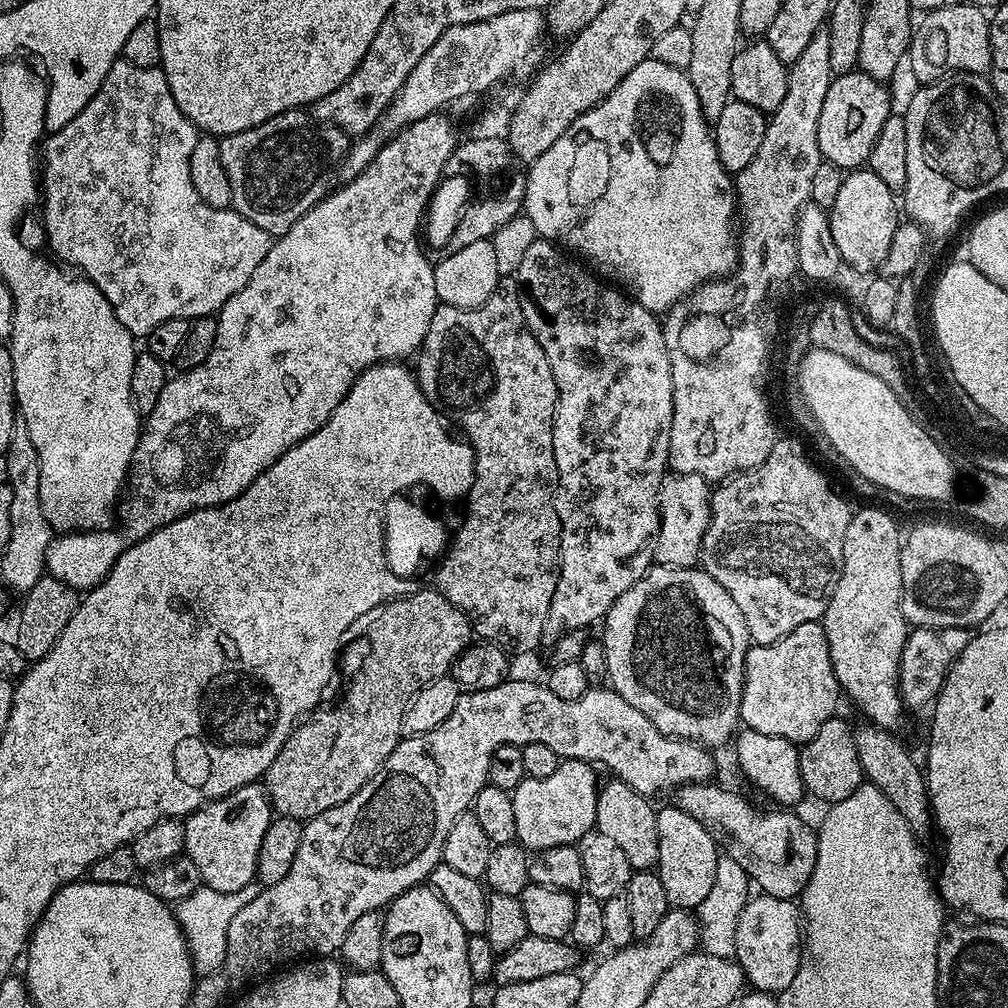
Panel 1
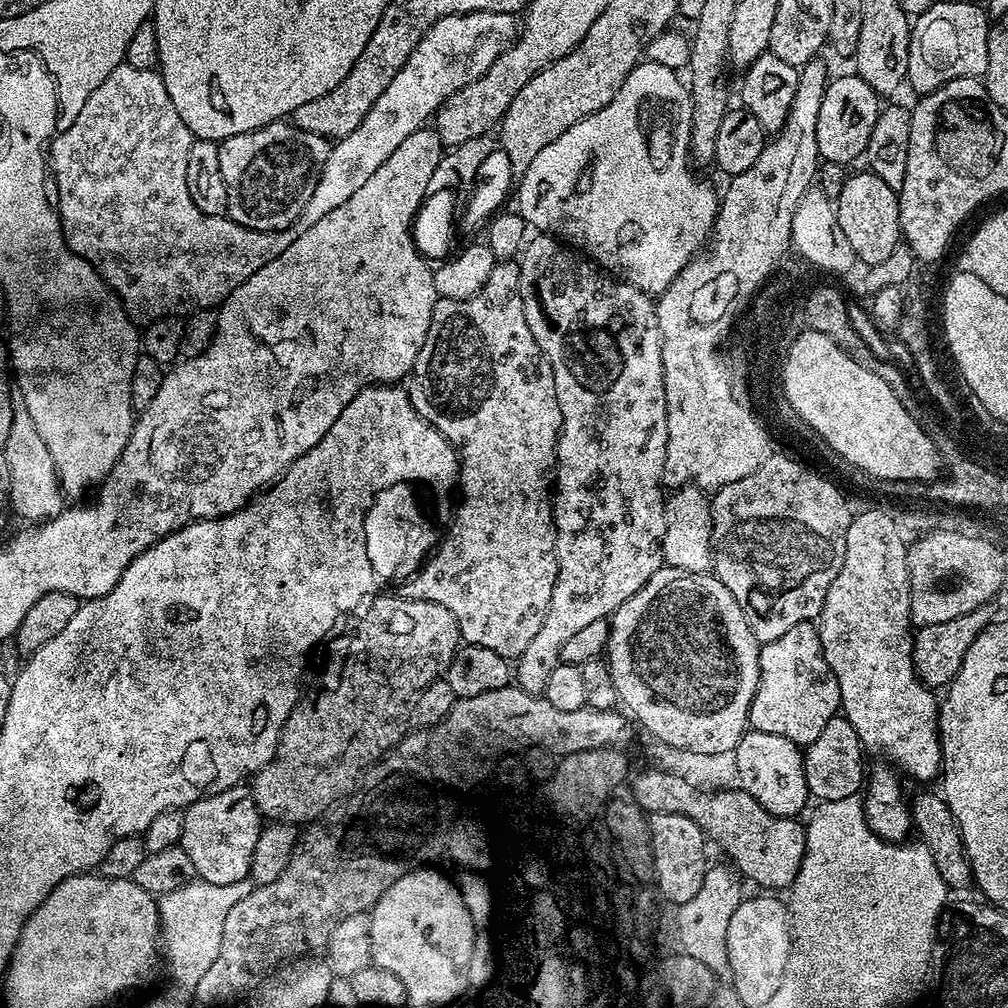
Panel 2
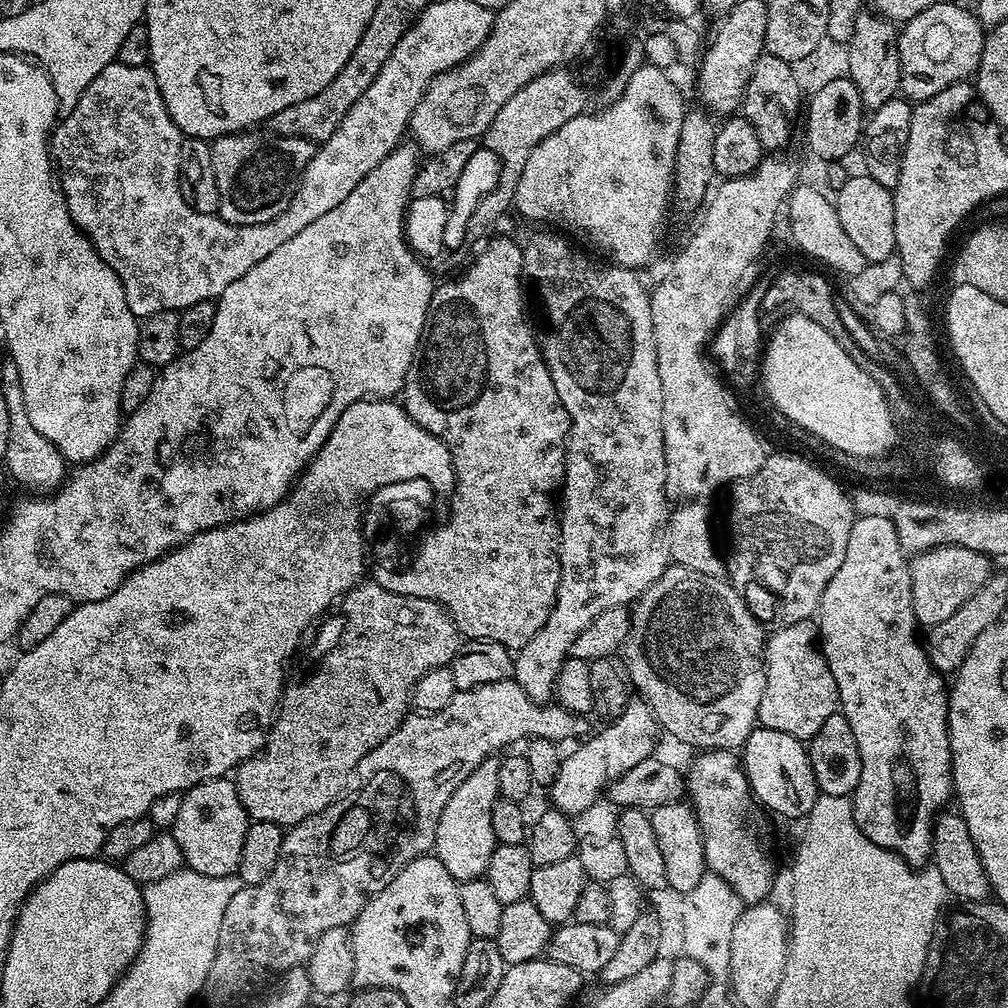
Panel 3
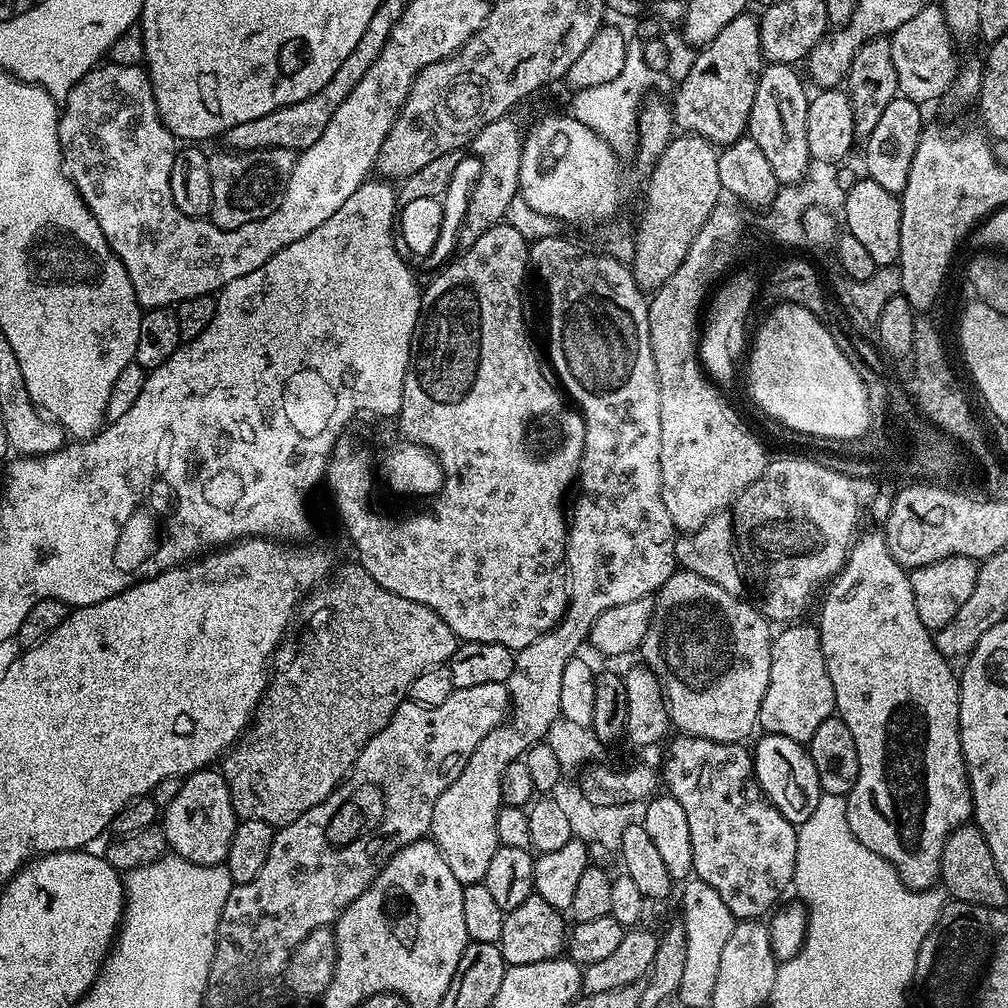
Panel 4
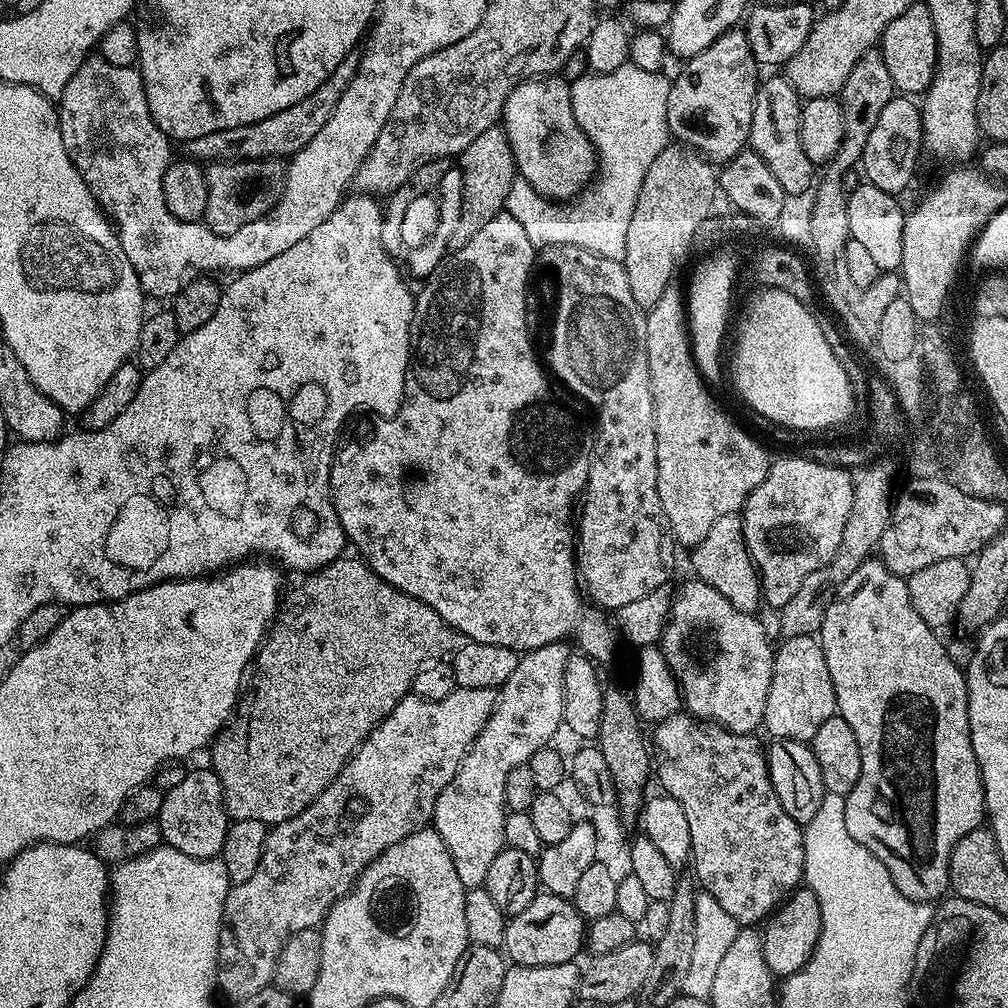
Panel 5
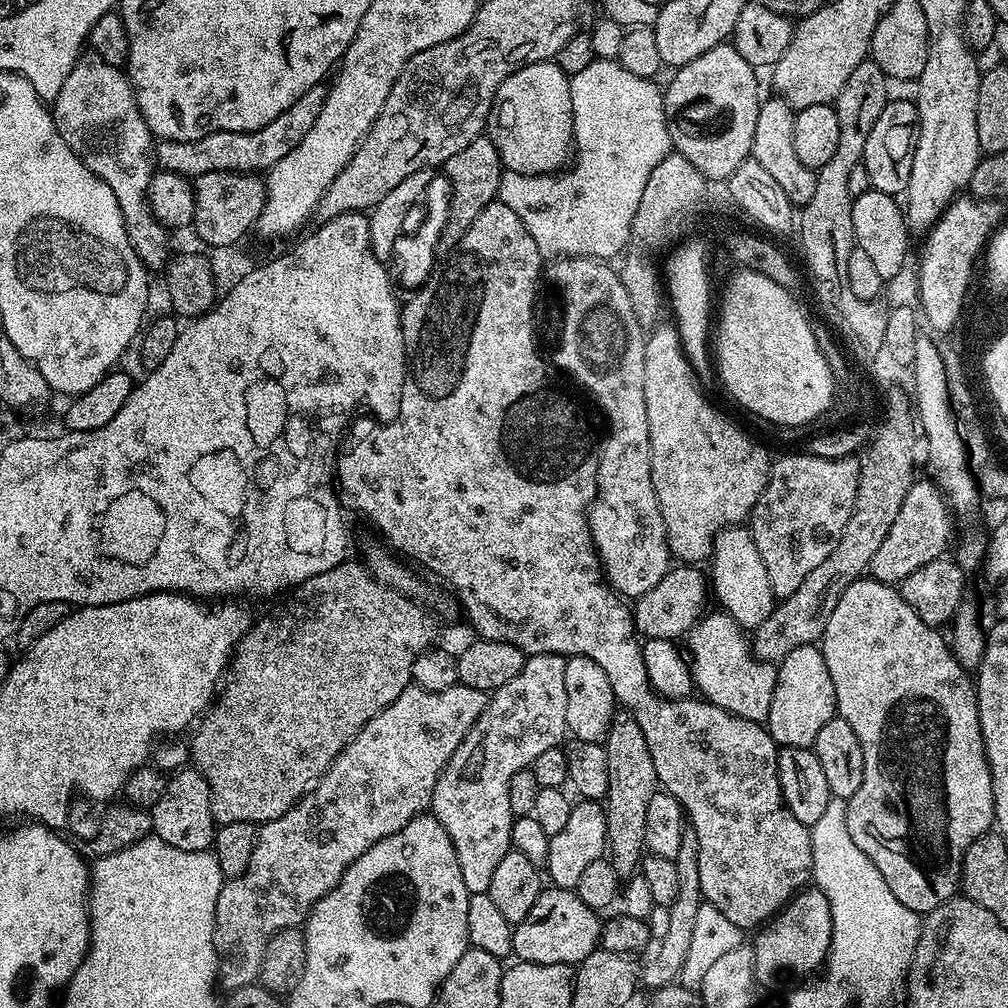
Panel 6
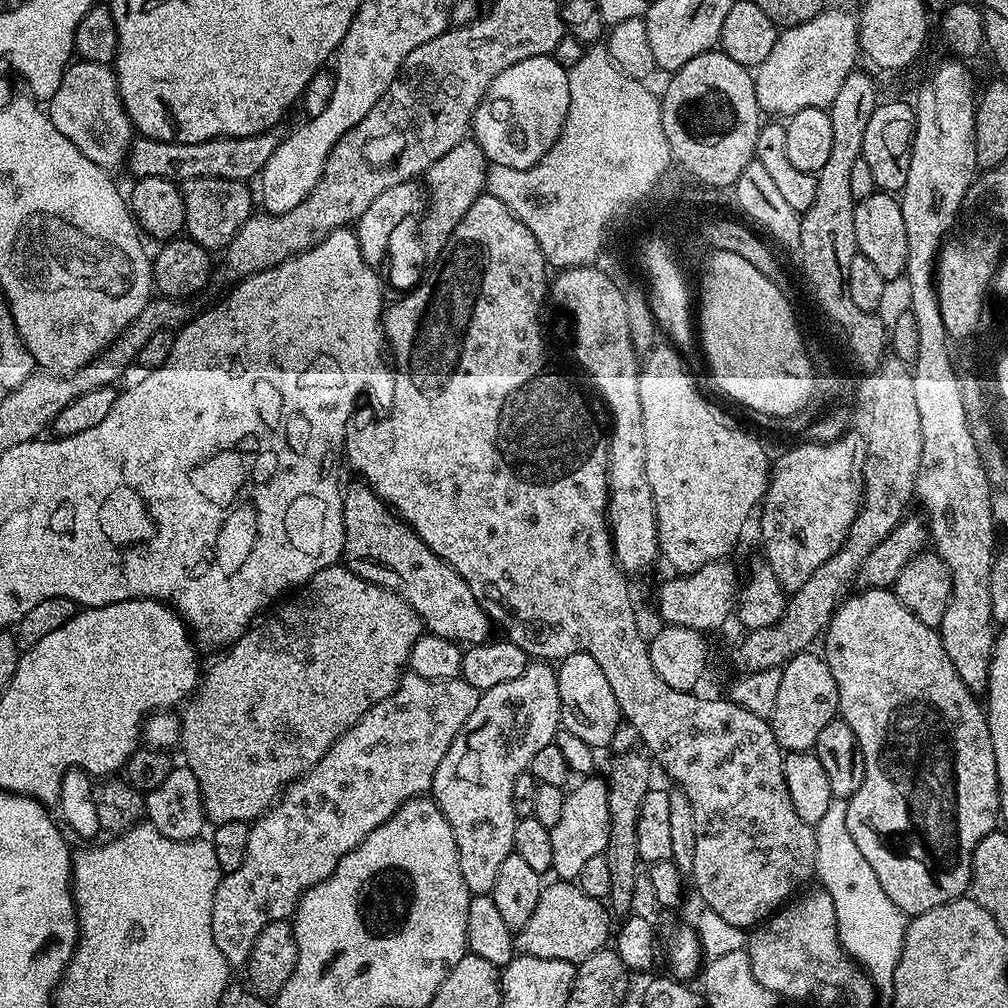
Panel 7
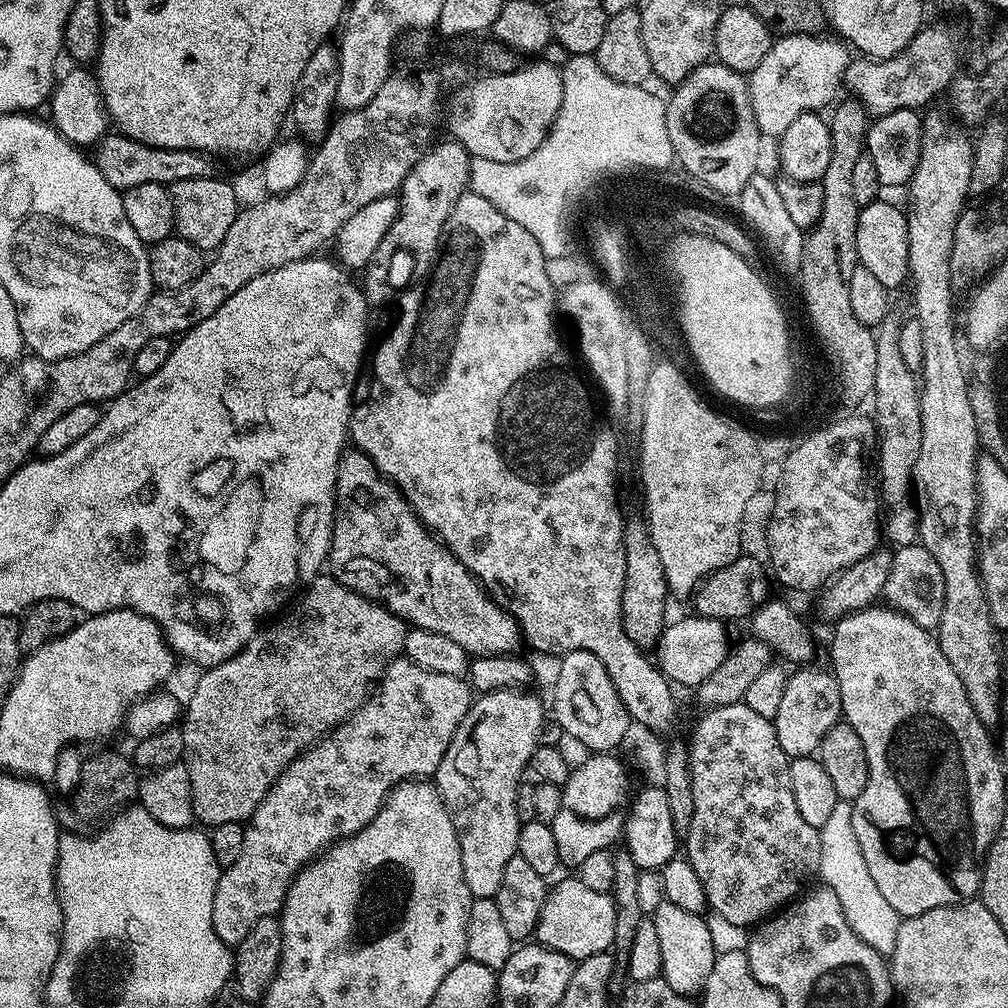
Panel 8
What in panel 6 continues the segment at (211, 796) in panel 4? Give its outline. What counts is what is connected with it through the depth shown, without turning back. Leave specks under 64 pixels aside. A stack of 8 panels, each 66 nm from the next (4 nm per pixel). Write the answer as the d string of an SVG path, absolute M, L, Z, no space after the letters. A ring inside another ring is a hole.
M185 766L168 776L166 790L162 790L162 798L150 809L150 815L152 831L162 842L170 842L178 850L206 852L213 847L218 825L212 818L210 786L195 767Z

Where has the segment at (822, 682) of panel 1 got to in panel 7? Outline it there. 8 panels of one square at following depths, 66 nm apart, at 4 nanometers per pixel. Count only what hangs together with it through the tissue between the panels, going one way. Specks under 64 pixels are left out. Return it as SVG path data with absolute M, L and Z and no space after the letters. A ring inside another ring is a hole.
M800 652L780 668L782 682L778 686L778 699L774 701L770 723L774 738L778 738L785 753L813 751L818 742L818 733L826 722L837 719L840 711L838 682L834 682L834 674L830 674L830 666L823 655L816 653L815 656L813 652Z

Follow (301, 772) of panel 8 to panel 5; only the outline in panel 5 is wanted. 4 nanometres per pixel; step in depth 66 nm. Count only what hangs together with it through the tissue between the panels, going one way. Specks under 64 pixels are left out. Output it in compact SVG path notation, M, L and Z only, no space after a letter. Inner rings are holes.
M458 686L441 700L424 700L411 694L403 696L398 706L394 706L388 717L364 739L334 782L330 782L302 814L271 825L258 870L254 870L254 875L246 878L246 882L233 884L228 890L224 924L227 935L229 932L232 937L221 939L218 950L216 986L219 995L228 1000L259 997L273 983L284 943L302 930L316 928L324 915L355 886L367 864L394 846L394 842L402 842L402 838L431 821L438 794L446 790L450 778L454 778L458 770L460 759L491 718L497 695L494 688Z

